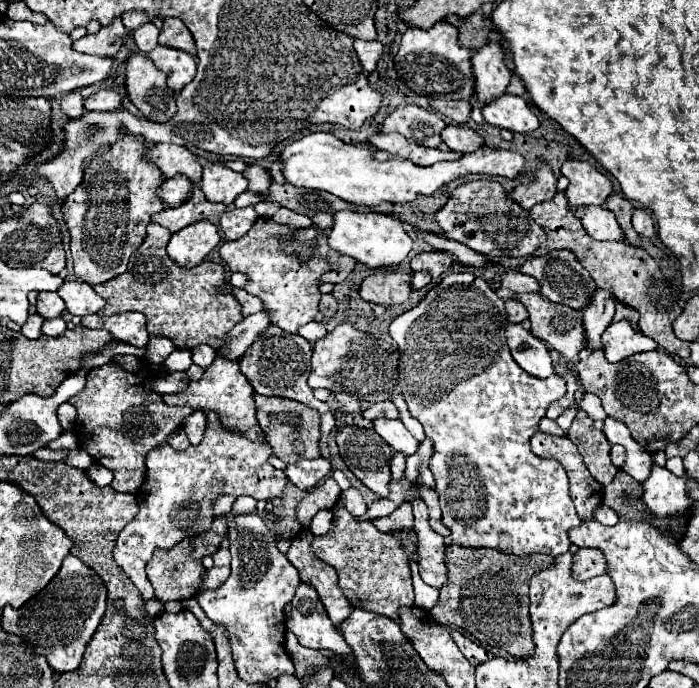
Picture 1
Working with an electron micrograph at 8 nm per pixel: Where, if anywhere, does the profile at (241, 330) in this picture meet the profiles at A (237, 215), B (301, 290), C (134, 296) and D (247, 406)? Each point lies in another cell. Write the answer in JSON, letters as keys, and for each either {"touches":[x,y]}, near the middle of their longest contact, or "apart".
{"A":"apart","B":{"touches":[269,315]},"C":{"touches":[229,334]},"D":{"touches":[227,357]}}

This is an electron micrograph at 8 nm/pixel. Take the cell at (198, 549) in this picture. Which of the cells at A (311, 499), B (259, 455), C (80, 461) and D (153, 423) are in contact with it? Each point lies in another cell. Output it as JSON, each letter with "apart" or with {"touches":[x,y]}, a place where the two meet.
{"A":"apart","B":{"touches":[166,549]},"C":"apart","D":"apart"}

